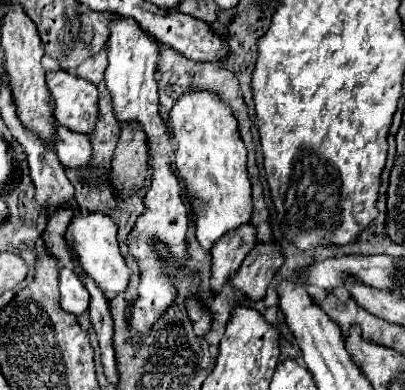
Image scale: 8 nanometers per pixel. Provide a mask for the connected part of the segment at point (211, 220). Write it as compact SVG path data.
M184 93L170 111L172 135L176 139L176 169L178 177L184 183L186 197L192 205L194 225L196 225L196 239L204 251L210 251L216 241L220 241L228 231L238 229L240 225L250 223L252 217L252 193L250 181L246 173L246 147L238 135L238 123L230 111L230 107L222 105L214 93Z

